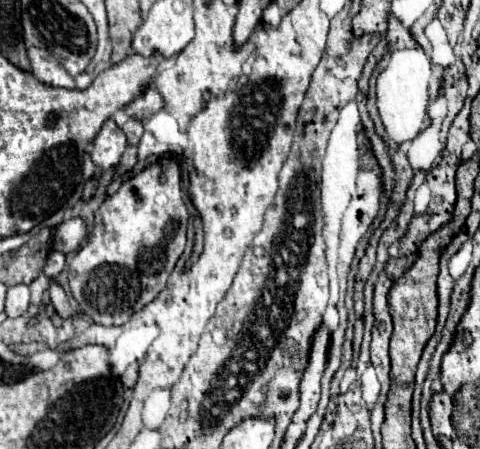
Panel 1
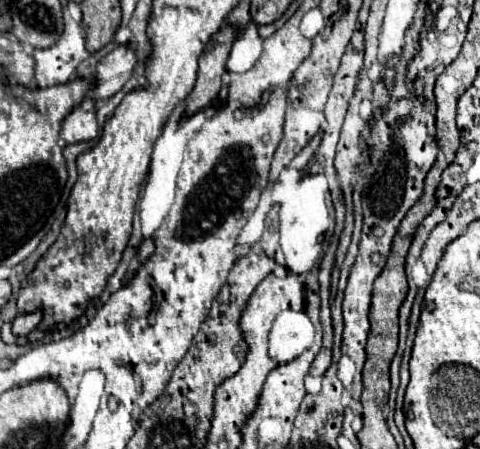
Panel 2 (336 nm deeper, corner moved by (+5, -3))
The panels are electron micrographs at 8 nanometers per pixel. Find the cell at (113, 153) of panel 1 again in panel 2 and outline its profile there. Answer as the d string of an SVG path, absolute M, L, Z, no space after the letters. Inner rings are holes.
M85 97L83 103L67 115L67 121L63 121L61 139L65 143L81 143L91 141L99 135L99 123L95 115L95 103L91 97Z

